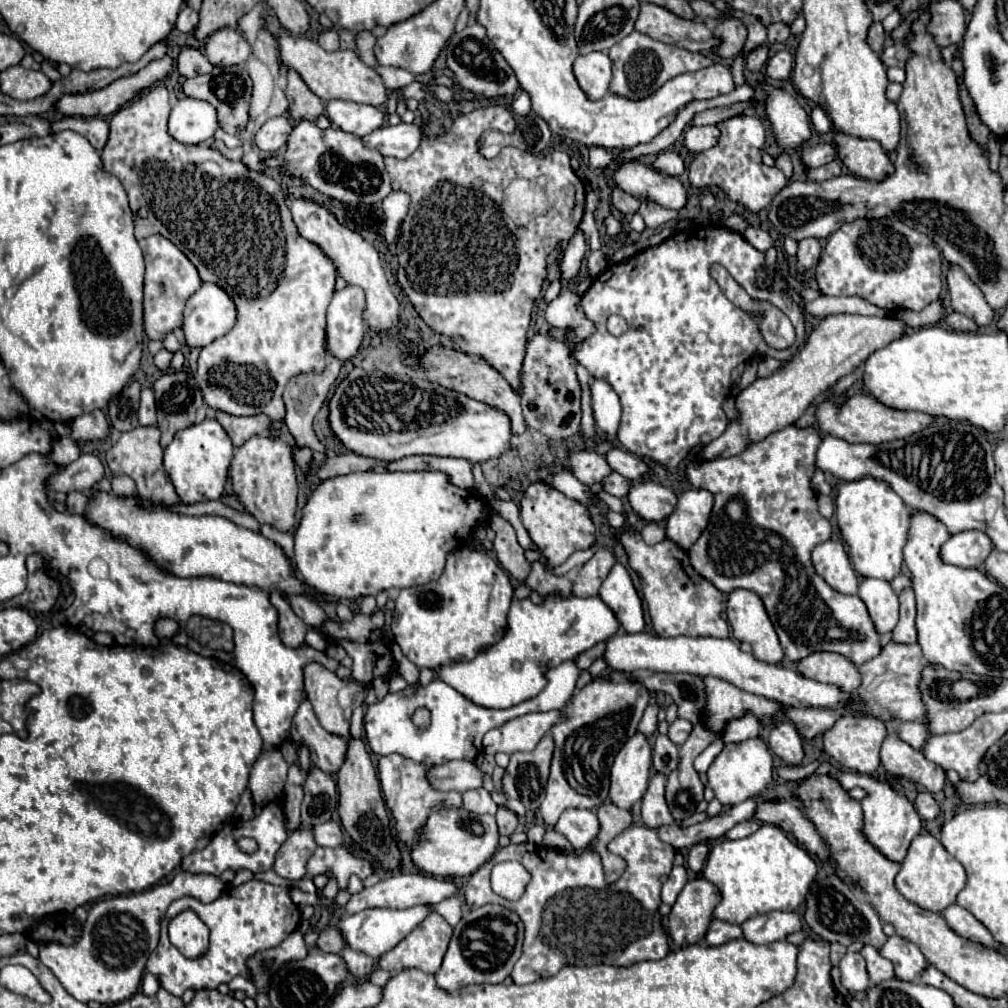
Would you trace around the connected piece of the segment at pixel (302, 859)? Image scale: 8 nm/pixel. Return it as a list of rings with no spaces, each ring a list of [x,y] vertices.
[[[305,824],[301,828],[297,828],[295,832],[289,834],[289,838],[279,848],[275,862],[273,862],[273,872],[287,880],[305,878],[305,874],[307,874],[305,866],[315,848],[317,848],[317,844],[313,840],[311,826]]]

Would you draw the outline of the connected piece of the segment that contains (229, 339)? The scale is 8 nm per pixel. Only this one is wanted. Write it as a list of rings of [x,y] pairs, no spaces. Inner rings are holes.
[[[153,86],[147,94],[143,94],[139,100],[131,102],[127,108],[123,106],[109,122],[111,126],[111,134],[109,134],[109,142],[105,146],[105,150],[101,152],[101,160],[103,166],[109,174],[117,176],[129,196],[129,204],[133,210],[133,222],[135,222],[135,238],[141,240],[145,236],[151,234],[161,234],[165,238],[169,238],[199,270],[199,276],[203,282],[213,282],[217,286],[221,286],[235,302],[237,306],[237,324],[233,326],[233,330],[229,330],[225,336],[217,338],[215,342],[211,342],[209,346],[205,346],[199,354],[199,368],[197,368],[197,386],[203,392],[203,398],[207,402],[207,406],[211,406],[213,410],[223,410],[227,414],[233,416],[255,416],[255,414],[267,414],[273,420],[283,420],[285,416],[285,404],[283,404],[283,388],[287,384],[287,380],[291,376],[297,376],[301,372],[321,372],[327,362],[331,360],[327,350],[325,350],[325,310],[327,304],[331,302],[333,290],[335,290],[335,278],[337,278],[337,270],[333,266],[333,262],[321,252],[321,248],[309,240],[302,238],[297,231],[297,227],[293,222],[291,212],[284,202],[279,202],[275,198],[271,198],[271,194],[267,192],[267,188],[261,184],[261,190],[257,190],[253,186],[253,180],[273,180],[269,176],[265,176],[263,172],[253,172],[249,168],[245,168],[241,162],[231,162],[227,158],[223,158],[219,152],[215,152],[211,148],[211,160],[209,158],[199,158],[199,150],[195,146],[185,146],[181,142],[177,142],[169,132],[167,132],[167,118],[169,118],[171,106],[169,106],[169,90],[165,86]],[[137,206],[149,206],[149,216],[147,218],[139,218],[137,216]]]

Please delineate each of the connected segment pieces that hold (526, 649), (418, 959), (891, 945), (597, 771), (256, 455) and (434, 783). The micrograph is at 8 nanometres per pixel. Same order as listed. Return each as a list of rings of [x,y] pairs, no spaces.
[[[553,592],[543,596],[541,604],[533,604],[529,598],[517,600],[513,598],[511,610],[507,616],[507,630],[503,638],[479,652],[469,662],[455,662],[447,666],[437,668],[435,680],[443,680],[445,684],[451,684],[461,696],[467,696],[473,704],[483,704],[483,708],[511,708],[519,702],[525,702],[533,696],[537,696],[545,686],[545,666],[555,668],[565,660],[575,660],[581,652],[593,648],[597,642],[605,642],[611,636],[615,636],[619,630],[619,622],[615,614],[609,610],[609,606],[599,598],[577,598],[577,596],[563,596],[561,592]]]
[[[437,912],[429,914],[405,940],[379,958],[379,968],[399,972],[405,968],[419,968],[435,974],[449,946],[453,928]]]
[[[893,934],[887,938],[879,954],[887,960],[893,962],[895,966],[895,976],[905,982],[913,982],[919,978],[923,968],[927,968],[927,958],[923,952],[909,940]]]
[[[613,672],[611,680],[597,678],[573,694],[563,708],[565,720],[551,728],[555,752],[545,800],[539,808],[547,828],[557,824],[565,808],[597,808],[607,800],[609,768],[615,760],[615,752],[637,732],[647,702],[647,688],[639,682],[631,682],[625,672]]]
[[[251,436],[251,440],[247,440],[235,452],[229,474],[239,504],[243,504],[251,516],[255,516],[261,524],[271,524],[283,532],[293,528],[297,508],[297,480],[289,444],[277,436]]]
[[[453,760],[429,768],[427,782],[439,792],[465,792],[481,786],[481,770],[469,760]]]

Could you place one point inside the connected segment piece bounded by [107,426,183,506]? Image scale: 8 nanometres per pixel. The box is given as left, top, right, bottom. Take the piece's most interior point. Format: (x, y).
(137, 453)

